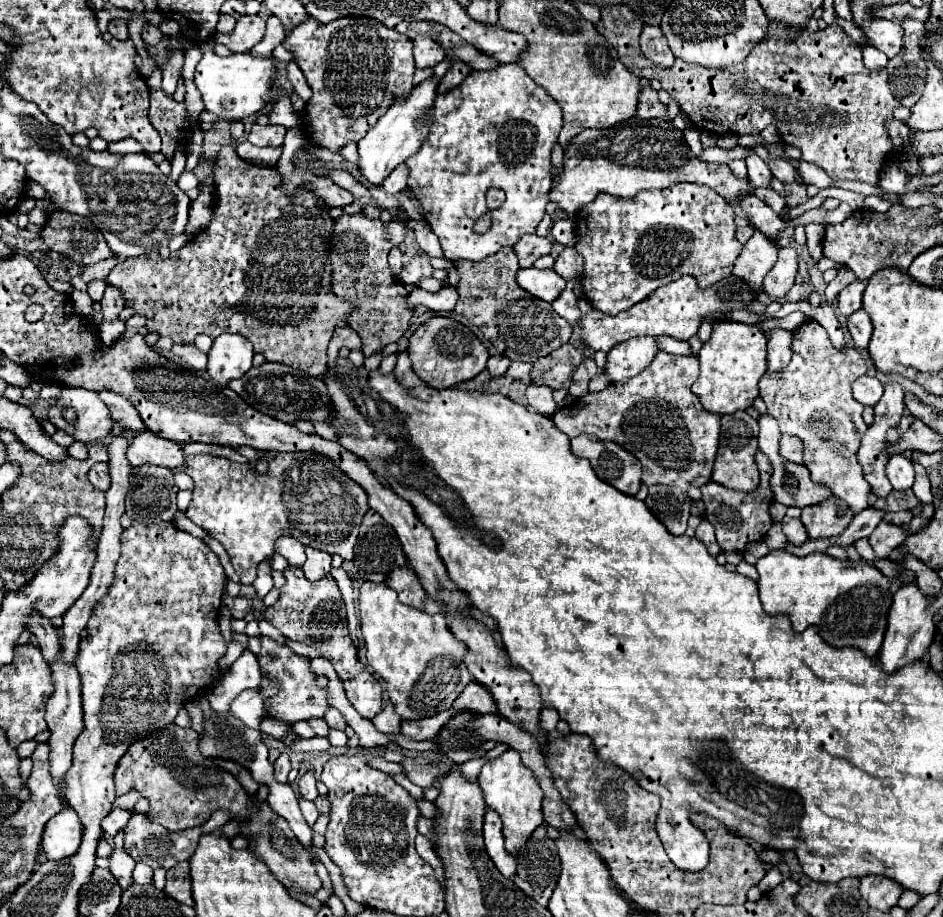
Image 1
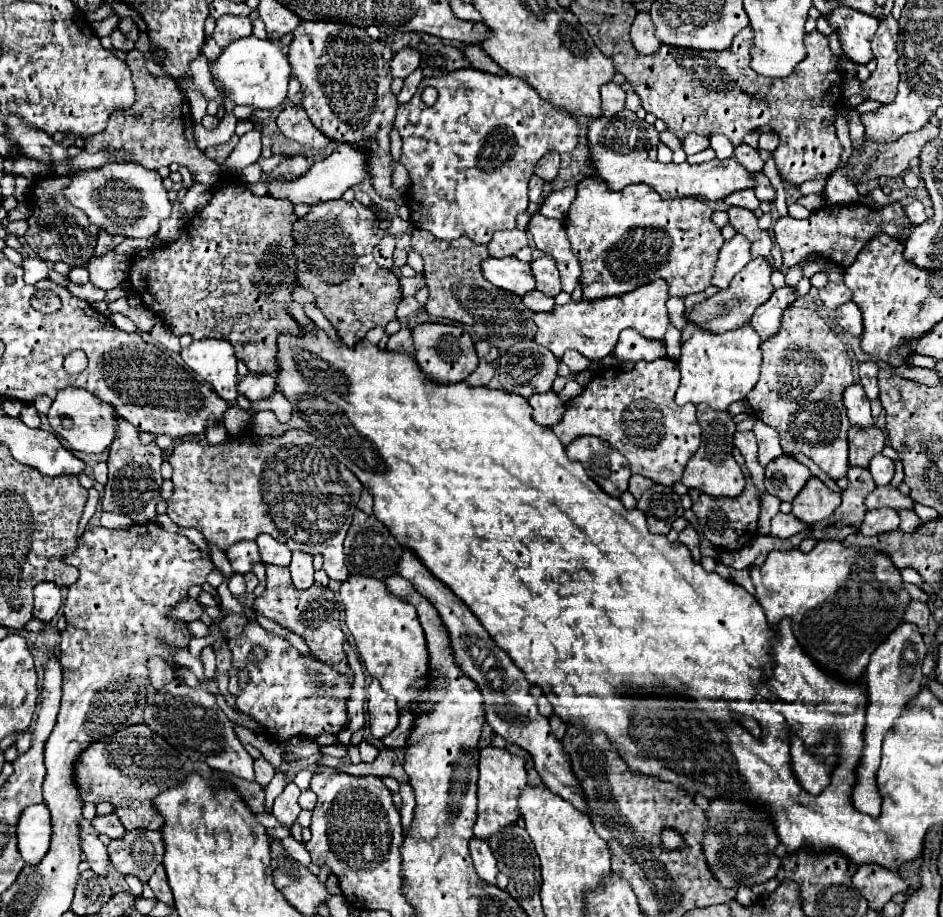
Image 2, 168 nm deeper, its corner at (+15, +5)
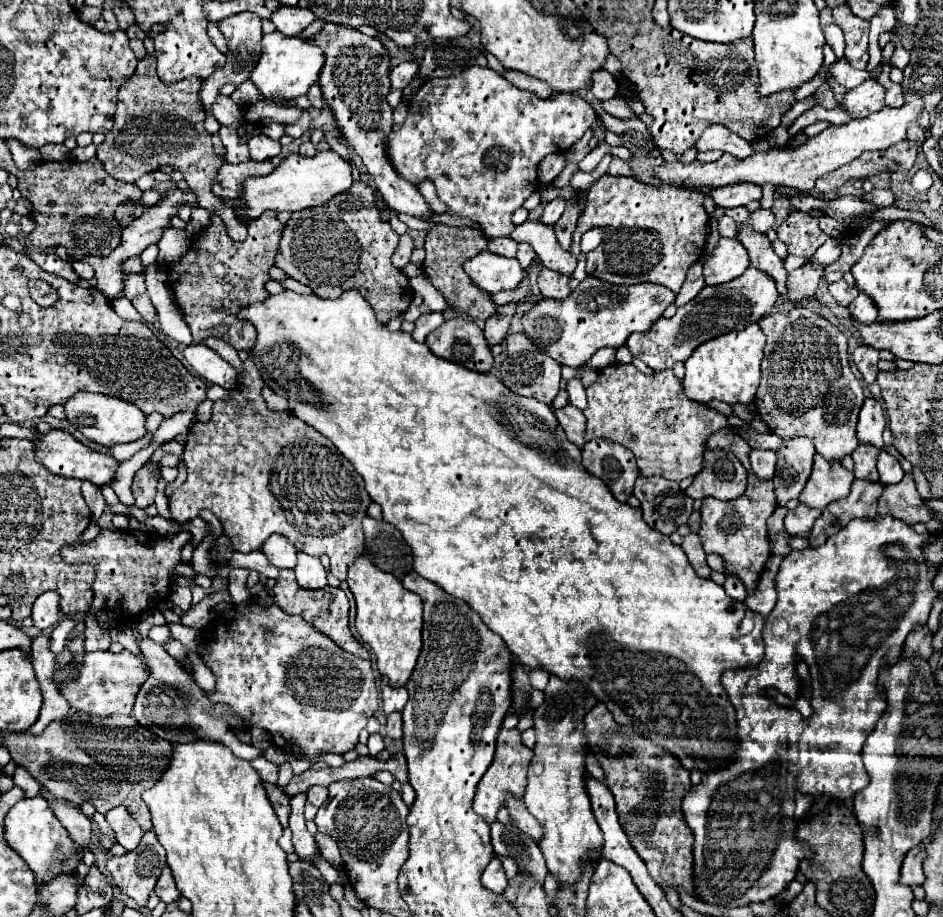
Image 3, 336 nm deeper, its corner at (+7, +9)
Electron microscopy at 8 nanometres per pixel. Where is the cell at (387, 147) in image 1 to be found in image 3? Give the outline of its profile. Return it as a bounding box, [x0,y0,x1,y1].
[235,150,351,224]

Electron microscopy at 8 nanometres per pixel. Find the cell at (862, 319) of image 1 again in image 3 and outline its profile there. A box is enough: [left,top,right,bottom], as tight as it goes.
[849,292,879,324]

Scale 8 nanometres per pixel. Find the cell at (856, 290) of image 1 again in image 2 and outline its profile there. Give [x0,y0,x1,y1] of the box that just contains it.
[819,282,851,310]

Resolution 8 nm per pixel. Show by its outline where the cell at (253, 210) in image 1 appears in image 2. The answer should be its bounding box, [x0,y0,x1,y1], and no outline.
[127,178,303,374]

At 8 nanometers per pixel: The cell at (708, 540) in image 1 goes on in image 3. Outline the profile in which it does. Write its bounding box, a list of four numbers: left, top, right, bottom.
[681,534,711,578]

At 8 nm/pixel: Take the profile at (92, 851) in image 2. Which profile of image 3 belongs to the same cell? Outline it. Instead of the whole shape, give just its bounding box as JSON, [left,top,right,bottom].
[49,802,93,846]

